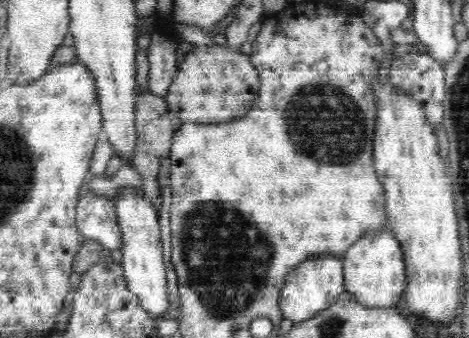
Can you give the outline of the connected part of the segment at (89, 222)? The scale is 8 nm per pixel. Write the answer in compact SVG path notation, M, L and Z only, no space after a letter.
M92 192L82 197L76 206L76 224L83 241L98 241L107 251L120 249L123 244L122 230L118 228L114 202L110 197Z

